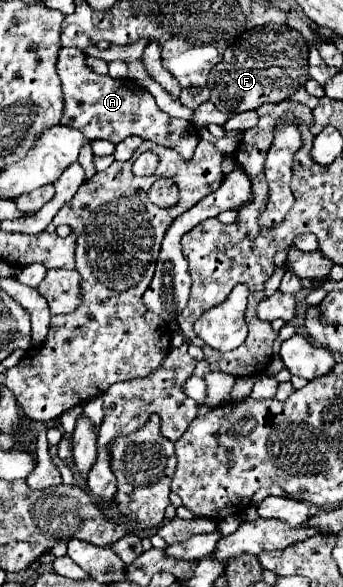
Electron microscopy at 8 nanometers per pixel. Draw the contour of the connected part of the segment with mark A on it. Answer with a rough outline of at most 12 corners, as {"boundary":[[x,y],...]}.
{"boundary":[[58,51],[62,125],[88,141],[140,135],[192,159],[190,121],[172,119],[132,79],[96,75]]}

